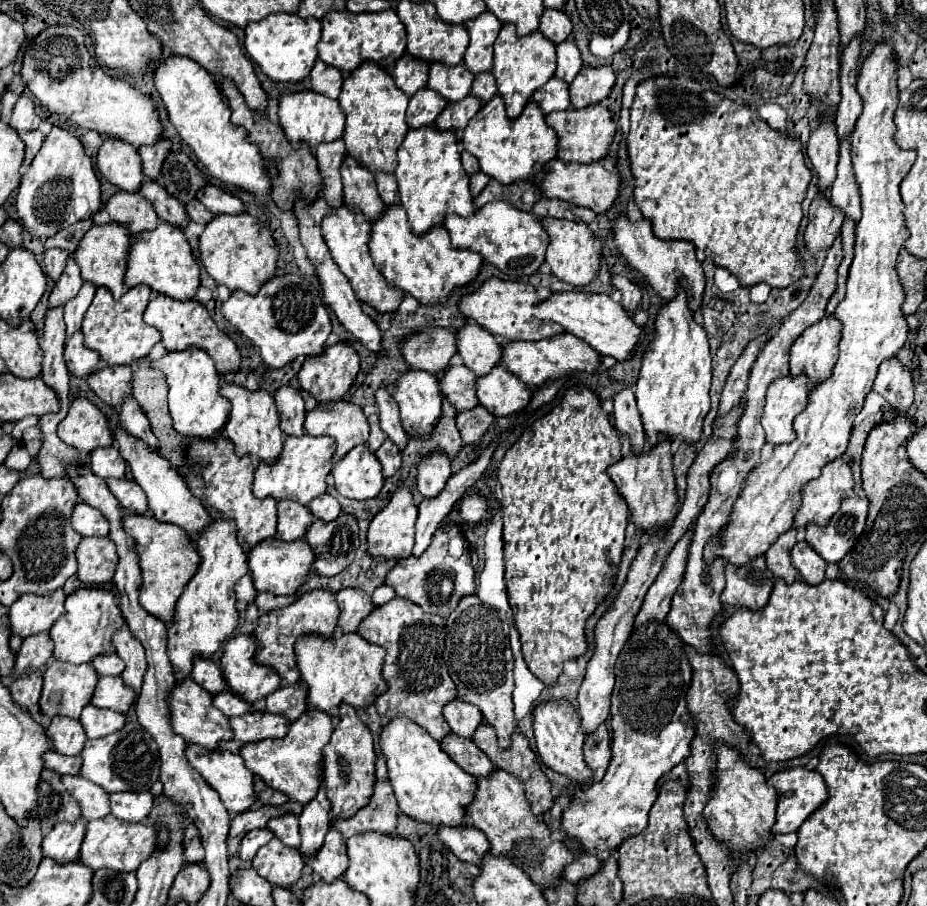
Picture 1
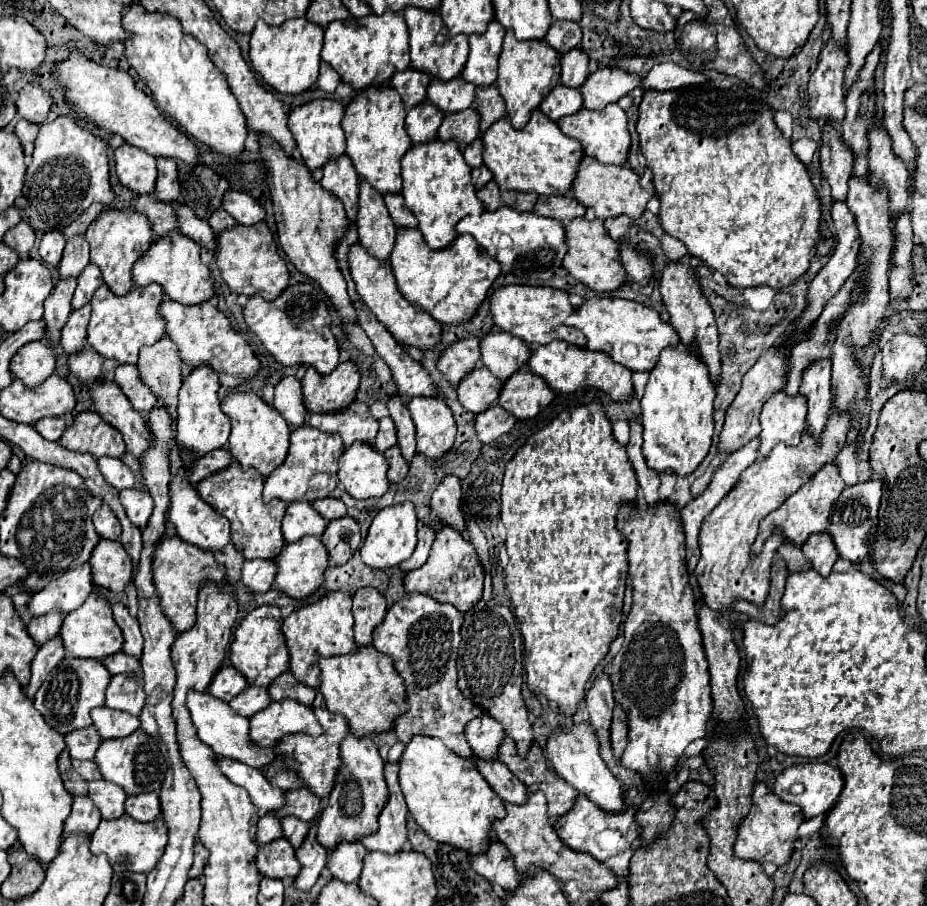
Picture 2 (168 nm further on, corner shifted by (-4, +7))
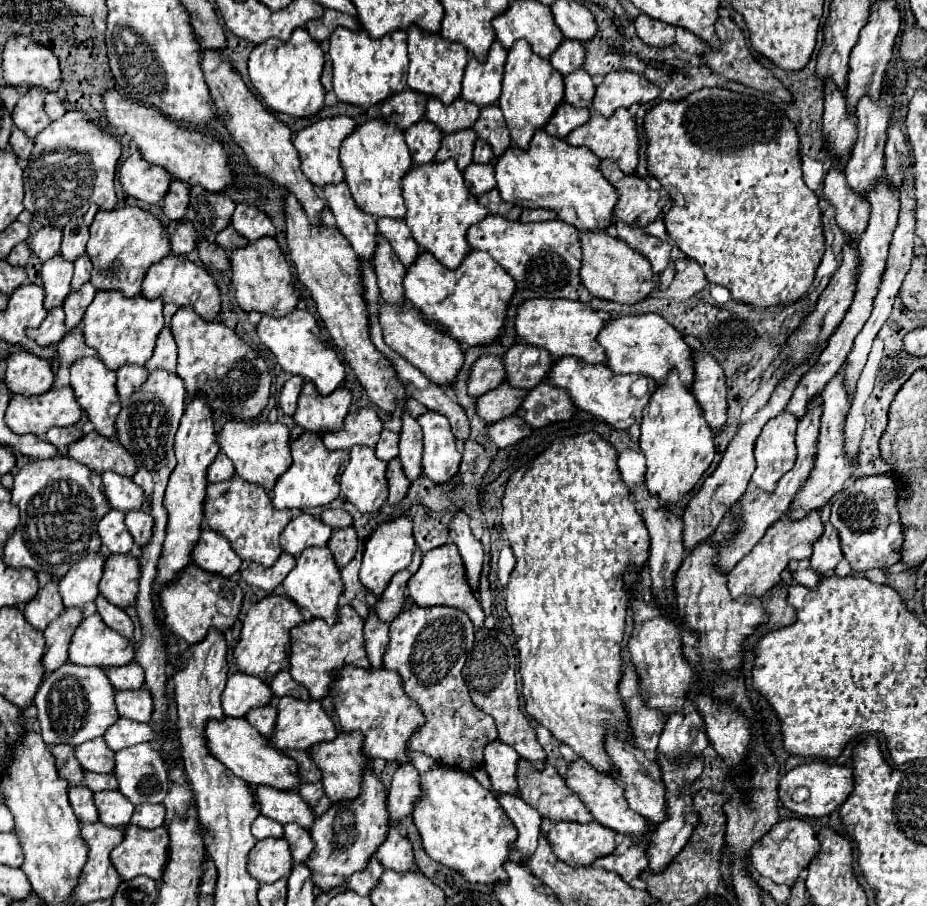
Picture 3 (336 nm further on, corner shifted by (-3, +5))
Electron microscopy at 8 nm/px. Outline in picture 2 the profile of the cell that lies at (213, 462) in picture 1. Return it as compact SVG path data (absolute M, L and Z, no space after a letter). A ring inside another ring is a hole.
M233 460L229 470L223 470L221 474L213 474L197 484L197 492L201 500L205 500L209 506L213 506L221 516L225 516L231 522L231 540L247 560L251 558L267 558L273 560L279 550L285 546L283 534L281 534L281 520L285 516L287 504L281 500L263 502L263 478L257 474L257 470L243 472L241 466Z

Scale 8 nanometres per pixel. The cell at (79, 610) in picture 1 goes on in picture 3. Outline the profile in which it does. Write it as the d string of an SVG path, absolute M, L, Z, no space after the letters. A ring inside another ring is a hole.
M98 614L80 622L70 642L70 662L80 666L110 668L134 660L134 644L120 632L106 628Z

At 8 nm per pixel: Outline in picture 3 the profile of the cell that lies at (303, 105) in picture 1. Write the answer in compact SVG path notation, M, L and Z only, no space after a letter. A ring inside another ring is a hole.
M332 116L332 118L320 118L296 134L294 146L300 154L302 170L312 184L324 186L324 184L336 184L336 182L344 180L344 170L342 170L342 164L338 158L340 142L348 136L348 132L354 130L354 126L356 126L356 122L350 116Z

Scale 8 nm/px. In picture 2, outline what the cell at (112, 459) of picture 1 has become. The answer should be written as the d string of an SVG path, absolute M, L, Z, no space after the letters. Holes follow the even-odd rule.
M99 458L99 470L103 474L103 478L117 490L125 490L125 488L135 488L135 476L133 472L125 466L123 460L117 458Z

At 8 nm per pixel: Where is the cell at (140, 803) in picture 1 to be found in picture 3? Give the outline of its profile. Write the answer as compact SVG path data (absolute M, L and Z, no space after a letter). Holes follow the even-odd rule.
M136 804L130 822L140 828L158 828L164 824L164 814L162 804Z

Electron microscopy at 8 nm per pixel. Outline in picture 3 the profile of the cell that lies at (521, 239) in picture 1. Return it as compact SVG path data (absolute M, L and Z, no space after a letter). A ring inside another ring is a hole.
M488 214L482 222L476 222L468 228L466 238L474 250L488 252L506 272L512 272L512 278L516 280L514 296L528 294L528 298L542 298L570 284L580 270L582 250L580 250L578 230L562 220L524 224L518 220L512 222L504 216Z

